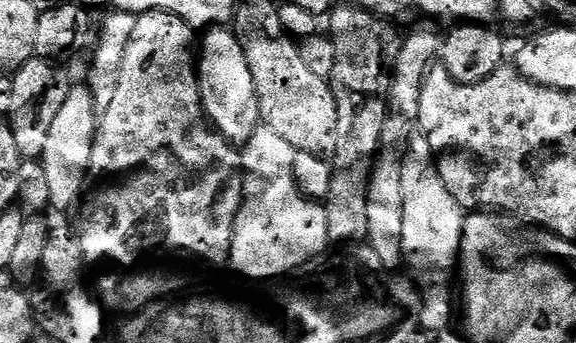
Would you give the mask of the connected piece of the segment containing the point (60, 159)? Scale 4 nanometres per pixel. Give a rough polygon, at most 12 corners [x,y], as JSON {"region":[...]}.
{"region":[[72,86],[42,161],[50,210],[67,211],[91,171],[97,106]]}

